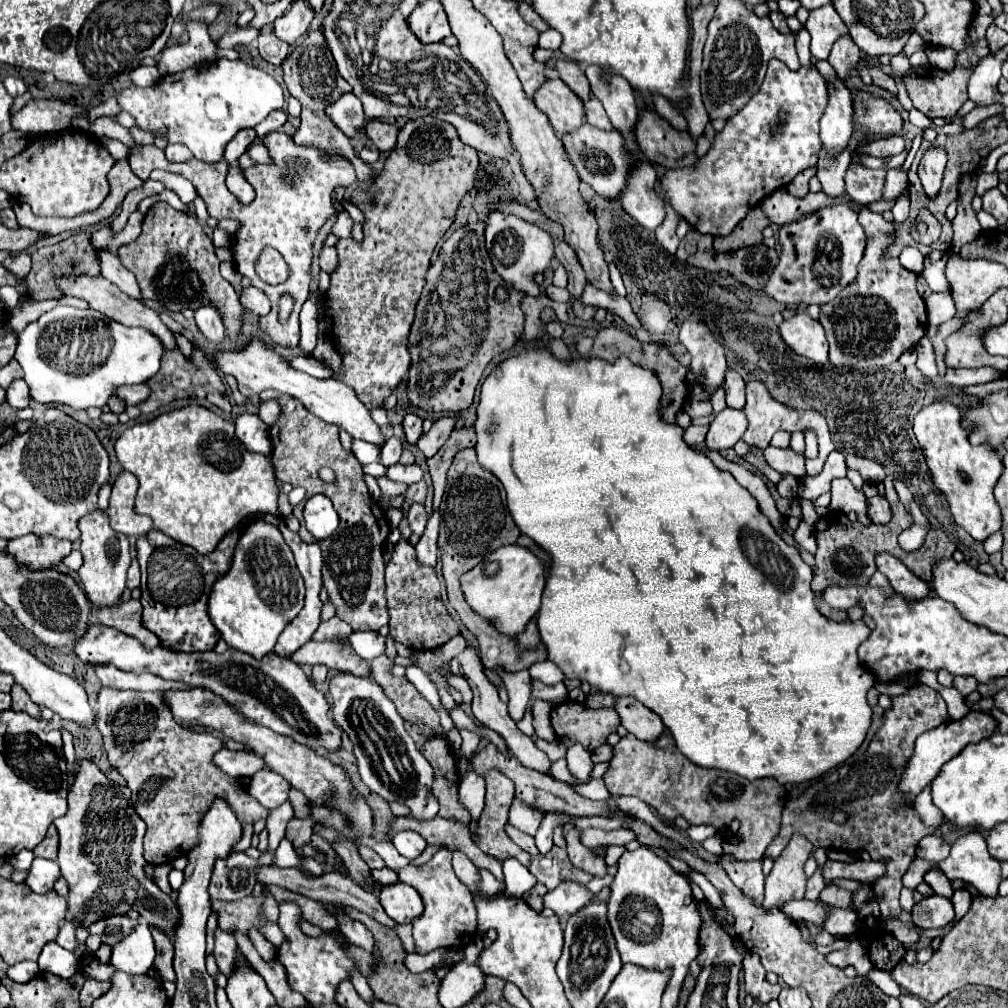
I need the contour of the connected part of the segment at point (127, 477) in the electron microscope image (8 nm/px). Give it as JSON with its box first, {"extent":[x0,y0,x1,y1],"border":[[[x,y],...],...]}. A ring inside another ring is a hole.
{"extent":[108,471,152,537],"border":[[[120,471],[118,479],[112,485],[108,515],[112,529],[128,537],[140,537],[152,529],[152,519],[148,519],[146,515],[136,515],[134,511],[136,491],[138,479],[130,471]]]}

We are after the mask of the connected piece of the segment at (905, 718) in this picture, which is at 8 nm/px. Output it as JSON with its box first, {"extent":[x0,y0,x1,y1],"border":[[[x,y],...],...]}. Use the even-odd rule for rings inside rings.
{"extent":[766,685,948,929],"border":[[[920,685],[920,687],[910,687],[910,691],[906,695],[900,695],[900,697],[892,697],[892,709],[884,713],[884,725],[880,727],[880,731],[876,733],[876,737],[872,739],[870,747],[868,747],[868,753],[872,755],[870,759],[870,765],[860,765],[860,767],[838,767],[830,773],[826,773],[820,781],[812,781],[808,787],[806,787],[806,793],[800,795],[798,799],[792,799],[786,803],[784,807],[784,813],[782,813],[782,829],[780,833],[776,835],[776,839],[770,843],[766,855],[770,857],[778,857],[784,847],[788,845],[790,837],[796,833],[796,829],[804,829],[804,837],[810,839],[810,843],[814,845],[814,849],[818,847],[824,847],[824,849],[840,849],[840,851],[858,851],[858,849],[864,849],[870,853],[870,857],[874,861],[884,861],[884,859],[890,859],[886,863],[886,873],[878,881],[872,885],[872,889],[876,895],[878,895],[878,904],[882,917],[880,919],[886,919],[888,923],[894,925],[894,921],[898,925],[904,925],[906,929],[908,927],[914,927],[912,923],[912,917],[908,911],[904,911],[900,907],[900,889],[902,889],[902,875],[908,871],[910,863],[916,859],[916,845],[922,837],[926,835],[934,835],[938,827],[930,827],[930,825],[924,825],[920,815],[914,811],[914,803],[908,803],[908,807],[904,807],[904,811],[900,807],[896,807],[896,791],[898,791],[898,783],[900,783],[900,775],[904,773],[904,767],[906,767],[906,761],[908,757],[912,757],[912,751],[914,751],[914,741],[918,739],[918,735],[922,735],[924,731],[930,731],[930,729],[936,729],[938,725],[946,723],[948,721],[948,711],[946,711],[946,703],[944,699],[938,701],[938,693],[926,685]],[[832,811],[844,811],[850,815],[850,821],[846,825],[834,825],[828,815],[832,815]]]}

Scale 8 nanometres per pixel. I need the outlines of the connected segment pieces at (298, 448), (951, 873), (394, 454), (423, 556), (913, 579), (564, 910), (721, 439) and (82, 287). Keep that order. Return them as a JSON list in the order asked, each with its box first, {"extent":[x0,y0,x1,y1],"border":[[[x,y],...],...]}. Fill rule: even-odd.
[{"extent":[260,391,390,631],"border":[[[264,391],[260,393],[260,399],[278,399],[282,405],[282,417],[276,425],[270,427],[270,439],[272,439],[272,465],[276,471],[278,481],[286,481],[290,485],[302,485],[306,489],[306,499],[294,507],[294,515],[300,519],[300,531],[298,535],[302,541],[316,541],[312,535],[308,535],[304,527],[302,509],[304,503],[316,495],[318,491],[326,495],[332,505],[336,507],[336,513],[340,517],[338,529],[332,533],[332,537],[326,537],[320,541],[322,549],[322,581],[328,589],[330,601],[338,609],[338,617],[346,621],[354,631],[380,631],[380,627],[388,625],[388,609],[384,599],[384,541],[388,539],[390,525],[382,511],[382,507],[370,497],[368,485],[364,483],[362,465],[358,459],[342,449],[338,439],[338,427],[328,425],[322,419],[316,419],[302,403],[296,403],[290,395],[280,395],[278,391]],[[320,467],[332,467],[336,473],[336,483],[326,485],[318,477]]]},{"extent":[938,831,1002,897],"border":[[[968,831],[956,839],[950,857],[940,861],[938,867],[948,879],[962,879],[986,897],[998,895],[1002,881],[1000,863],[988,853],[986,839],[980,831]]]},{"extent":[380,437,404,467],"border":[[[390,437],[390,439],[386,441],[386,445],[384,445],[384,451],[380,453],[380,463],[386,465],[386,467],[398,463],[398,459],[400,459],[400,455],[402,455],[402,449],[404,449],[402,441],[400,441],[398,437]]]},{"extent":[416,511,440,565],"border":[[[434,511],[428,519],[428,525],[426,525],[426,531],[422,535],[422,539],[416,543],[416,555],[418,555],[418,561],[422,565],[436,565],[436,559],[438,559],[438,529],[440,529],[440,513]]]},{"extent":[876,553,930,599],"border":[[[880,553],[876,555],[876,565],[878,565],[878,571],[888,577],[890,585],[906,599],[924,599],[926,595],[930,595],[928,583],[916,577],[904,563],[900,563],[900,559],[888,553]]]},{"extent":[543,881,594,919],"border":[[[562,881],[554,891],[543,896],[544,905],[550,907],[560,919],[574,915],[574,911],[584,909],[594,899],[594,893],[586,885],[576,881]]]},{"extent":[706,407,746,451],"border":[[[726,407],[710,423],[710,431],[706,435],[706,447],[716,449],[716,451],[734,447],[742,439],[744,431],[746,431],[744,413]]]},{"extent":[56,275,178,351],"border":[[[82,275],[82,277],[74,277],[74,279],[72,279],[72,277],[64,277],[64,279],[60,277],[60,279],[56,279],[56,283],[58,283],[58,287],[64,291],[64,295],[74,295],[74,297],[86,299],[92,309],[100,311],[100,313],[106,315],[108,319],[114,319],[114,321],[118,321],[118,323],[122,323],[122,325],[126,325],[126,327],[144,327],[144,329],[152,331],[152,333],[160,339],[160,343],[166,347],[166,351],[178,347],[174,333],[160,321],[160,317],[158,317],[156,311],[152,311],[152,309],[146,307],[144,303],[138,303],[136,299],[130,299],[130,297],[124,295],[114,283],[110,283],[108,279]]]}]

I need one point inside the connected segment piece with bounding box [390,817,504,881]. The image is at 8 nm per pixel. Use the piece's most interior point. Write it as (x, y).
(447, 832)

